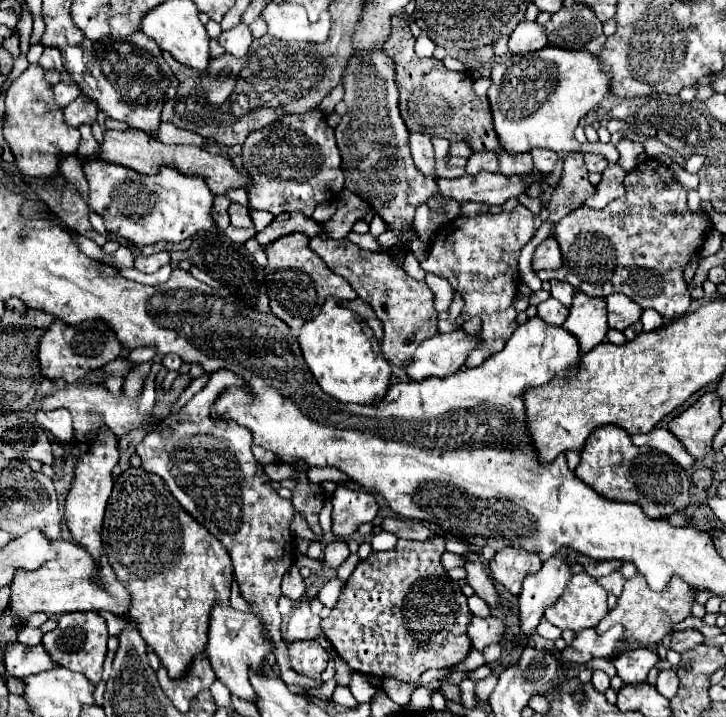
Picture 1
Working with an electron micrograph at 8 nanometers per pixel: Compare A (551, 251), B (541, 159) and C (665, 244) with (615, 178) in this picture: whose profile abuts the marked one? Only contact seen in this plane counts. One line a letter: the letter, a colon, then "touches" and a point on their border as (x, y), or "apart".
A: apart
B: apart
C: touches (614, 199)

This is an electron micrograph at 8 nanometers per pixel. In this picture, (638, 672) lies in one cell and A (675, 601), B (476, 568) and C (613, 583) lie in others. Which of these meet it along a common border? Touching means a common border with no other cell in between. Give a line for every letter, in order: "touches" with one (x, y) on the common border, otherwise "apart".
A: touches (641, 647)
B: apart
C: apart

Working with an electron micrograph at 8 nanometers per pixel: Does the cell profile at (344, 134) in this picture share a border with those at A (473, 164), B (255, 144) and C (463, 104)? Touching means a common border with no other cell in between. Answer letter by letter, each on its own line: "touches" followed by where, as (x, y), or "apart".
A: apart
B: touches (340, 158)
C: touches (397, 87)

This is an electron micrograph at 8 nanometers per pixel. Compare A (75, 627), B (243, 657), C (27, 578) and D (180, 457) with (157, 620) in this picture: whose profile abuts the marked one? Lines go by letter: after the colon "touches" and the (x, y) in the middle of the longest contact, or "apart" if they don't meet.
A: apart
B: touches (209, 622)
C: touches (120, 582)
D: touches (192, 517)

